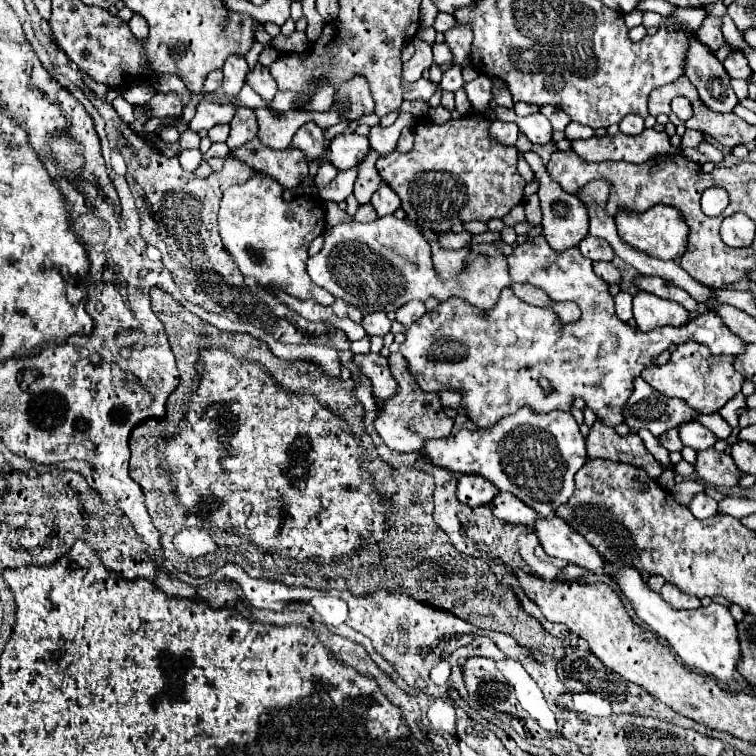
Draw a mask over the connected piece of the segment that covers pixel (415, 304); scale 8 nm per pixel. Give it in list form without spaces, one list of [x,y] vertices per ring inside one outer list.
[[[412,300],[412,304],[404,304],[404,308],[398,308],[398,310],[396,310],[396,320],[408,328],[408,326],[414,324],[424,312],[426,312],[424,302]]]

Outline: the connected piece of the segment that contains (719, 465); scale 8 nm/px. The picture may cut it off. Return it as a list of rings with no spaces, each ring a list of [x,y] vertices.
[[[712,448],[698,452],[694,468],[700,480],[714,488],[734,488],[742,478],[742,472],[736,468],[734,460],[726,452],[716,452]]]

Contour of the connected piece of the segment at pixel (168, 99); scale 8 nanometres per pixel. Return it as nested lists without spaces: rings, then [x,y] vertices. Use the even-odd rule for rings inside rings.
[[[156,92],[156,96],[146,104],[146,110],[150,112],[152,118],[178,118],[182,114],[182,104],[174,94],[164,94],[164,92]]]

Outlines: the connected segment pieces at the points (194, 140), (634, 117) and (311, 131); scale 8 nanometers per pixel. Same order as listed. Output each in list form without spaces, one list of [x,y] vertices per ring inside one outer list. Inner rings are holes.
[[[186,130],[186,132],[182,132],[182,134],[180,134],[180,140],[178,140],[178,144],[180,144],[180,150],[198,148],[198,144],[200,144],[200,138],[198,138],[198,134],[196,134],[196,132],[192,132],[192,130]]]
[[[628,114],[622,122],[620,122],[620,132],[628,134],[628,136],[636,136],[644,132],[644,120],[638,114]]]
[[[308,122],[304,126],[298,128],[298,132],[294,134],[292,138],[292,146],[302,150],[308,158],[308,162],[312,160],[326,160],[326,148],[324,148],[324,136],[322,136],[322,130],[314,124],[314,122]]]

